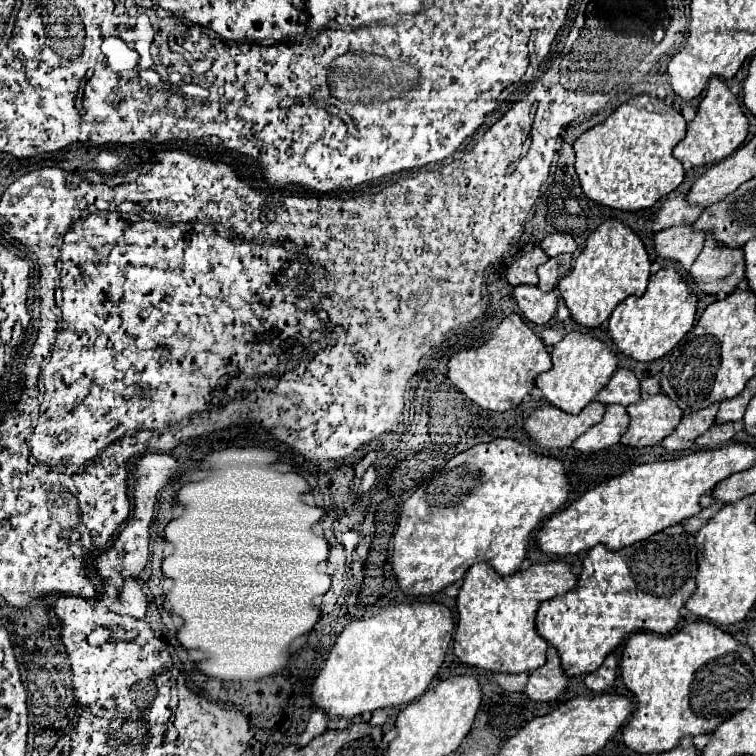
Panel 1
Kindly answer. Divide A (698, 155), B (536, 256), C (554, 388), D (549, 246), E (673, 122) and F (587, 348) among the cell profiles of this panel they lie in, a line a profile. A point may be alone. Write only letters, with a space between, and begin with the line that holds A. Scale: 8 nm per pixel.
A
B
C F
D
E

